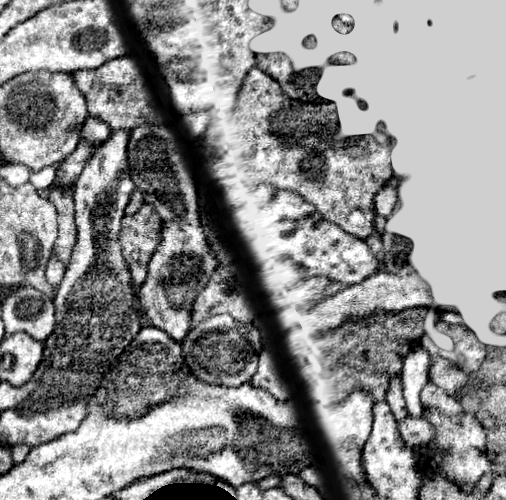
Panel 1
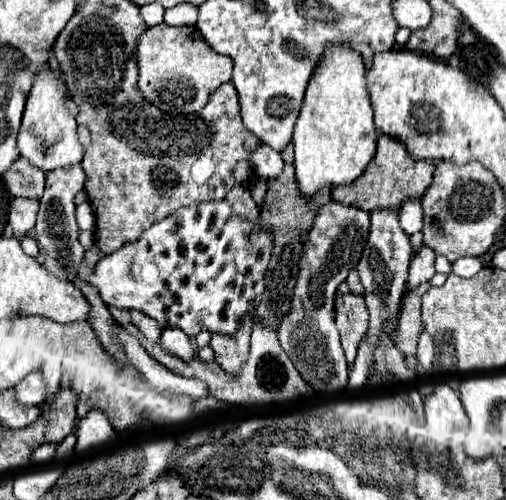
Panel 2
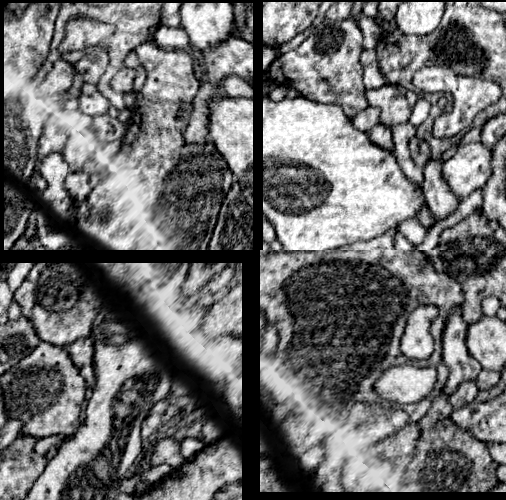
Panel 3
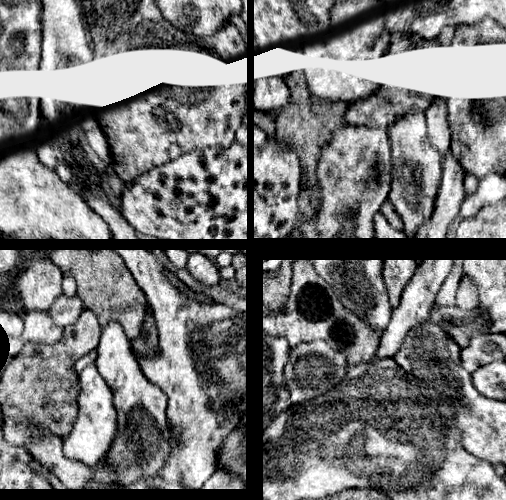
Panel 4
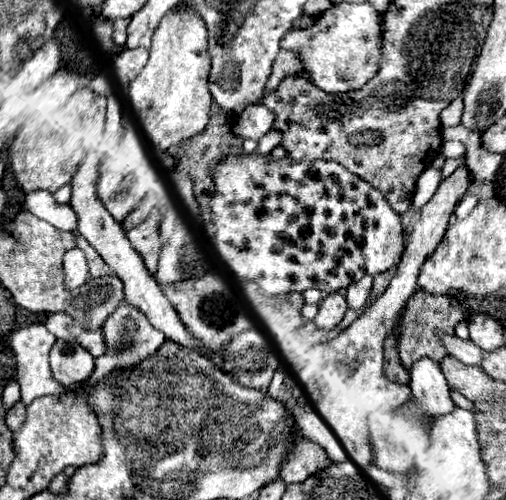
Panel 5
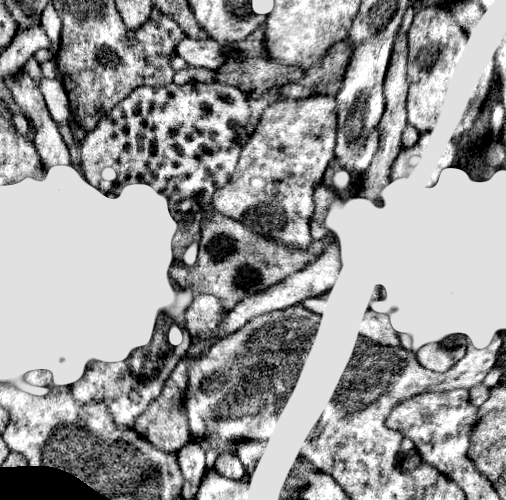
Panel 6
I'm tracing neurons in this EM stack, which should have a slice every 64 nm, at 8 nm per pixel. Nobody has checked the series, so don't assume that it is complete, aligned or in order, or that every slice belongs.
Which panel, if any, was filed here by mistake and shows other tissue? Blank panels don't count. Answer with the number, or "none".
3

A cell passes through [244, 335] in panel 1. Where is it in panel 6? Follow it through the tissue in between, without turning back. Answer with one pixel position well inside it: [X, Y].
[205, 315]

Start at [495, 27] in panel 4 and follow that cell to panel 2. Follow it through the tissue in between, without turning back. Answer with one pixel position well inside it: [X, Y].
[464, 210]

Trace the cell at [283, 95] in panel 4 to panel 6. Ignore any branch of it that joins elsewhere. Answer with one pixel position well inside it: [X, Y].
[207, 55]

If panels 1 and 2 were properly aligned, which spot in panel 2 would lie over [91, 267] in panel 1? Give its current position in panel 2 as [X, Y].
[392, 357]

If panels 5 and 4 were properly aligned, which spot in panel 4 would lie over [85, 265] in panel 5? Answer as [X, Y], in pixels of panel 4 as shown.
[458, 290]

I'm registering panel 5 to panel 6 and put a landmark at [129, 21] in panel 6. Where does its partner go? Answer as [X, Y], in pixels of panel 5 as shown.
[347, 95]

